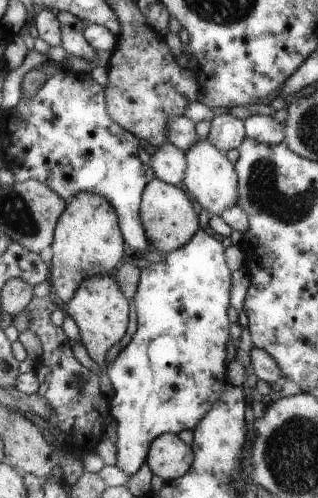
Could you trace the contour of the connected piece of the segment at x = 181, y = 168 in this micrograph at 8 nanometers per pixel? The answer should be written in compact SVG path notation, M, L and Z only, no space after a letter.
M172 143L164 144L150 158L150 166L159 178L168 184L178 186L182 184L184 172L186 172L186 158L184 151L176 148Z

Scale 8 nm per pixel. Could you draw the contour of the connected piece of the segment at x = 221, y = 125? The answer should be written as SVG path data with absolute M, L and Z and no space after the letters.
M220 114L211 122L210 133L207 136L223 152L232 148L238 149L244 138L244 121L232 114Z

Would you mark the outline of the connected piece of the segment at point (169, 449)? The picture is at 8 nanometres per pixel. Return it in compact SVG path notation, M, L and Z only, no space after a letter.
M166 433L151 443L146 465L165 482L176 481L191 470L192 448L178 434Z

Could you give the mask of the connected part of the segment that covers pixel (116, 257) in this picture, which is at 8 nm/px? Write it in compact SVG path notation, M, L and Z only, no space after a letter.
M80 192L67 204L67 210L59 218L55 228L52 269L49 274L51 292L61 304L74 298L76 288L90 276L102 275L117 268L127 258L124 252L126 243L119 216L108 198L92 192Z

